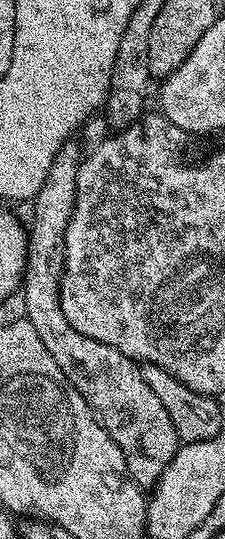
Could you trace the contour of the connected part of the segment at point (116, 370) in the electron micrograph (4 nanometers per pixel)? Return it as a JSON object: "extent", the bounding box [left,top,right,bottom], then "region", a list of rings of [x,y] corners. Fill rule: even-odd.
{"extent":[22,139,182,490],"region":[[[75,139],[67,140],[62,150],[58,150],[50,166],[50,174],[46,174],[46,182],[42,182],[42,190],[38,190],[35,200],[30,204],[32,224],[30,223],[28,258],[22,281],[23,315],[30,326],[38,330],[42,346],[50,350],[62,374],[66,374],[74,390],[82,394],[82,398],[95,412],[100,425],[110,434],[118,450],[122,450],[129,477],[141,489],[152,490],[182,443],[180,435],[174,430],[174,422],[170,422],[170,414],[166,414],[166,406],[162,406],[162,402],[154,395],[154,390],[146,386],[141,365],[126,354],[114,350],[114,346],[106,346],[106,342],[94,342],[94,338],[78,334],[78,330],[74,330],[74,326],[66,322],[66,314],[62,314],[60,305],[60,279],[64,276],[64,239],[70,214],[74,214],[78,170],[82,159],[82,151],[80,152],[76,143]]]}

